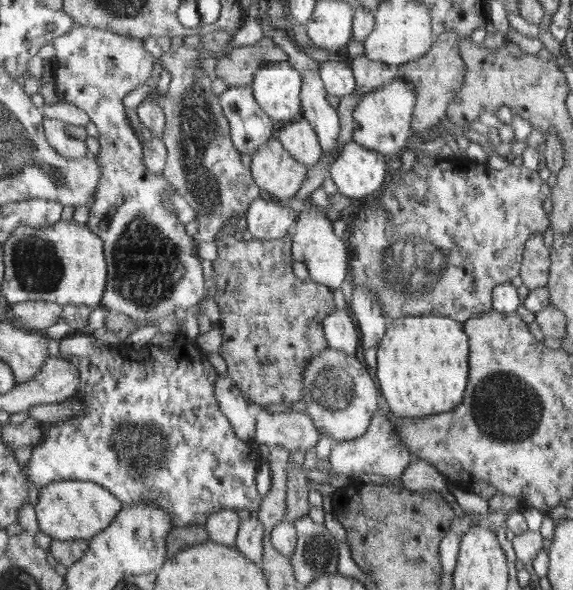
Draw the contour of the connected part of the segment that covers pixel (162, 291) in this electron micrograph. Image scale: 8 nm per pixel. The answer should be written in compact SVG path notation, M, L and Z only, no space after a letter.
M78 24L72 26L68 34L56 38L52 43L55 57L49 62L57 76L56 83L62 92L63 101L74 104L86 111L97 126L100 149L96 157L103 175L100 177L99 189L96 191L95 202L90 207L88 226L105 243L105 253L108 264L108 284L102 306L110 312L116 310L132 318L137 327L144 327L152 320L157 325L162 316L174 314L176 309L194 312L202 294L206 293L209 282L202 275L202 263L196 255L196 237L190 236L176 217L177 209L164 205L164 200L178 199L177 205L182 205L180 191L170 185L166 175L156 175L144 163L144 147L136 137L122 99L148 82L152 77L156 58L148 52L143 39L120 35L113 30Z

